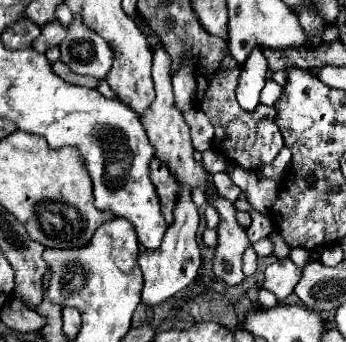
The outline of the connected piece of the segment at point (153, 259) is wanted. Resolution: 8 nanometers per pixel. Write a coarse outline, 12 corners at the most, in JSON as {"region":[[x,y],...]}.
{"region":[[181,187],[159,249],[139,253],[141,303],[155,307],[201,267],[199,215]]}

